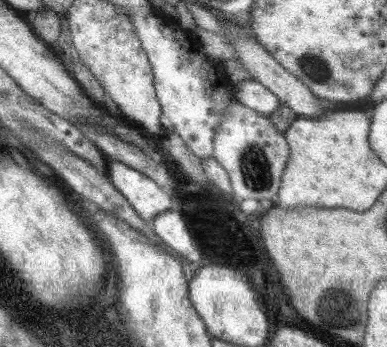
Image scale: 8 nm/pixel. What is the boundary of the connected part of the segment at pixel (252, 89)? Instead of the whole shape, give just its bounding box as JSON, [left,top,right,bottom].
[235,79,281,117]

